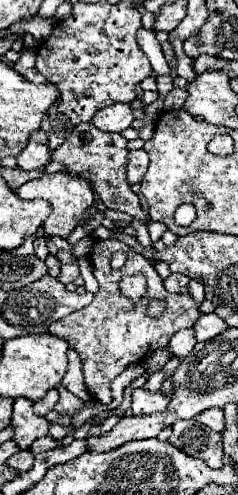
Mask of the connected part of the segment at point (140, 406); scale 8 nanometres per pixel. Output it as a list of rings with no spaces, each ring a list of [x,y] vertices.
[[[136,388],[132,392],[132,414],[156,414],[164,412],[172,396],[162,392],[150,392],[146,388]]]

